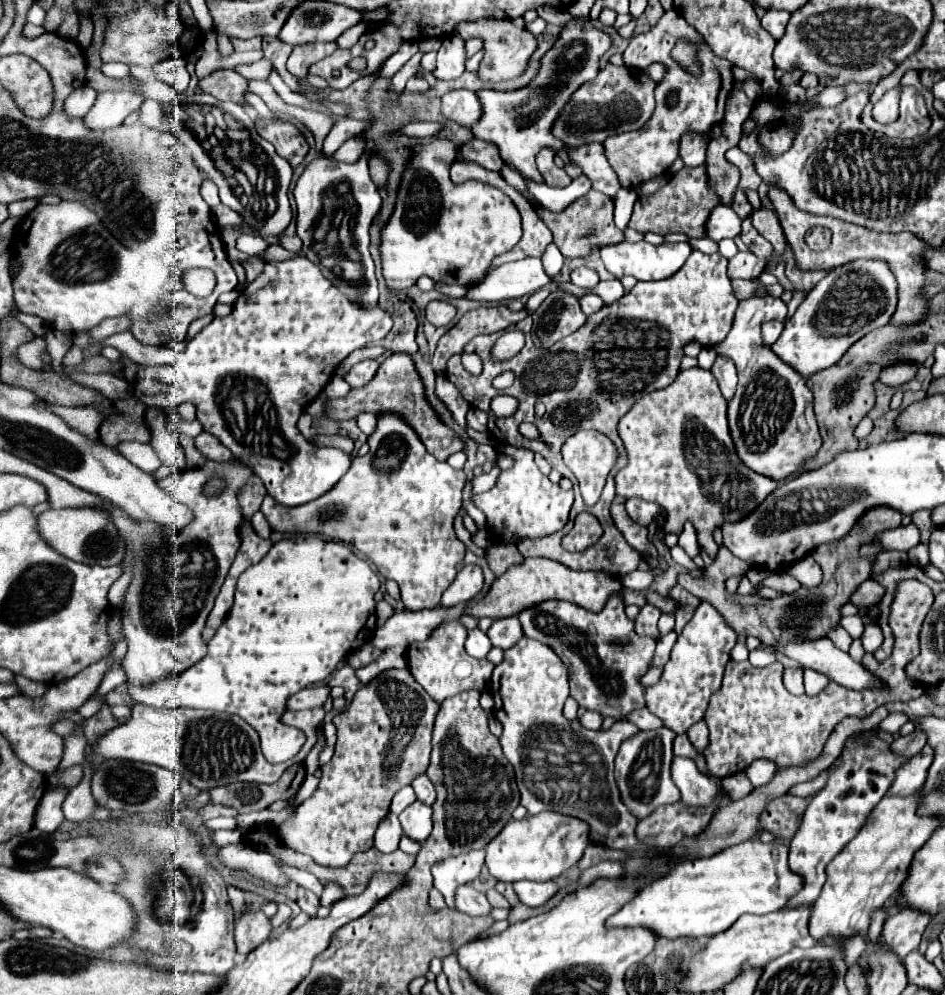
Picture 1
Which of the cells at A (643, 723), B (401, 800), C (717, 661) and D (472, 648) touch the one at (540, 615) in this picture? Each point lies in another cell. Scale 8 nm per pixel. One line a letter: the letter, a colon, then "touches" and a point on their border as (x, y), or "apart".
A: touches (635, 710)
B: apart
C: touches (645, 697)
D: apart

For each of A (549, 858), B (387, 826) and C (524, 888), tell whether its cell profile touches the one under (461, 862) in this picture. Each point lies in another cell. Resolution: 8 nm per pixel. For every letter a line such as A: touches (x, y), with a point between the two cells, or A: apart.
A: touches (484, 856)
B: apart
C: apart

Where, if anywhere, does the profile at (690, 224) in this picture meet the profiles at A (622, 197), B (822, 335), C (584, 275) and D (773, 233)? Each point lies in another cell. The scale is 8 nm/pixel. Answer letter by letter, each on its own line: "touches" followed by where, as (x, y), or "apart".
A: touches (632, 211)
B: apart
C: apart
D: apart

